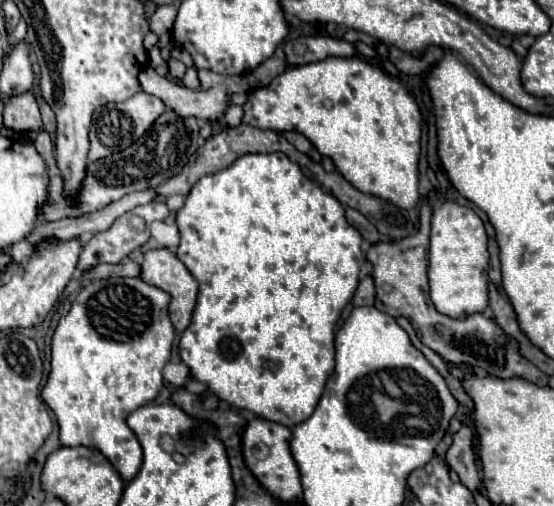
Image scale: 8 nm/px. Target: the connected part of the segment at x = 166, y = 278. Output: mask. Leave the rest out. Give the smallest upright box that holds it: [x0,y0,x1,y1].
[140,248,198,332]

